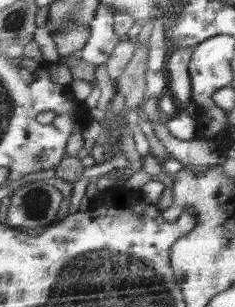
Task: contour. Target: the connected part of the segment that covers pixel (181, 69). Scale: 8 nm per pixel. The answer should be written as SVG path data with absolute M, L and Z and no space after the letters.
M181 47L171 52L168 62L169 77L173 95L182 102L184 107L193 99L193 75L191 72L191 61L195 47Z

